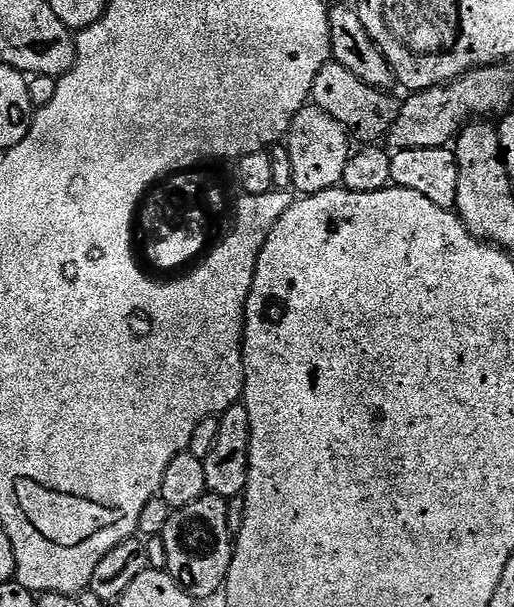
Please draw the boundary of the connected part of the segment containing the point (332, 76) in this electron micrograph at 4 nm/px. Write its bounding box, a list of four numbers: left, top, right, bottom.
[311,61,401,144]

